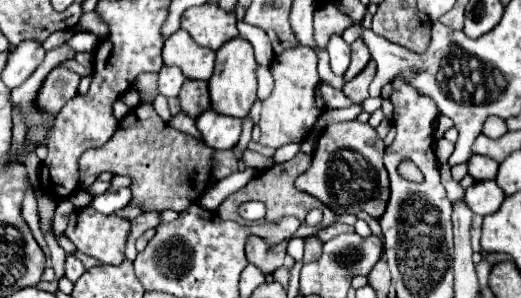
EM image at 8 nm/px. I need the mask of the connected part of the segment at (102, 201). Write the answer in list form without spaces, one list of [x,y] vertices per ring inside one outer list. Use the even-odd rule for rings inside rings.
[[[118,188],[118,190],[108,190],[100,196],[94,198],[94,204],[90,208],[102,212],[102,214],[112,214],[120,208],[124,208],[130,202],[130,188]]]

